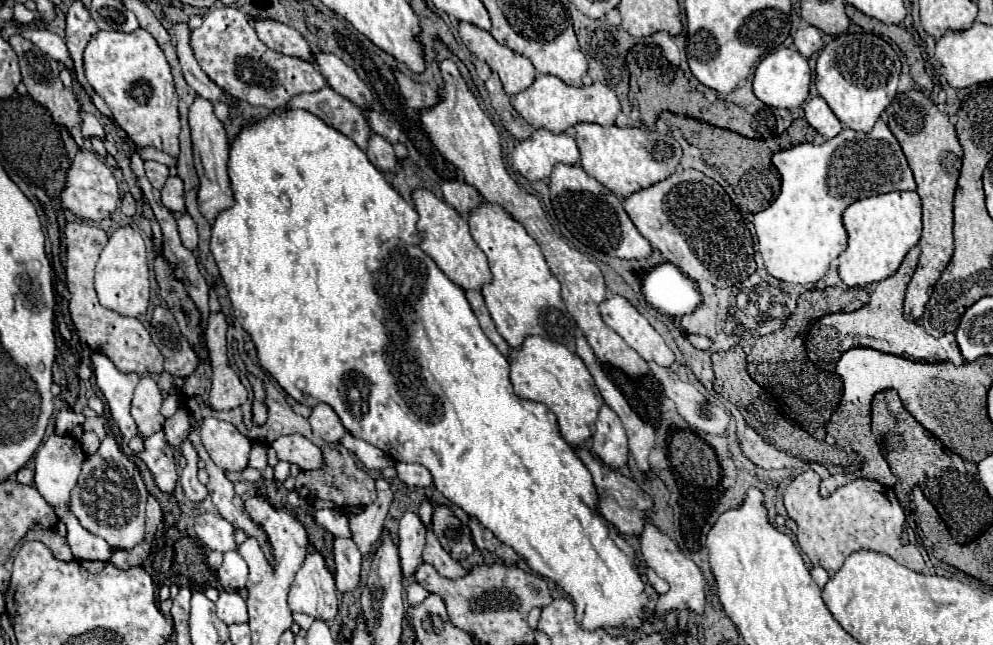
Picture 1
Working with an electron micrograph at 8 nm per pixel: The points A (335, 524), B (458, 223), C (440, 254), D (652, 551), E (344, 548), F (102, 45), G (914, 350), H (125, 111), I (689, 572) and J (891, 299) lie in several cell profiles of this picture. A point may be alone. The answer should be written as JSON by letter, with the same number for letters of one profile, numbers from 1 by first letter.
{"A":1,"B":2,"C":2,"D":3,"E":4,"F":5,"G":6,"H":5,"I":3,"J":6}

